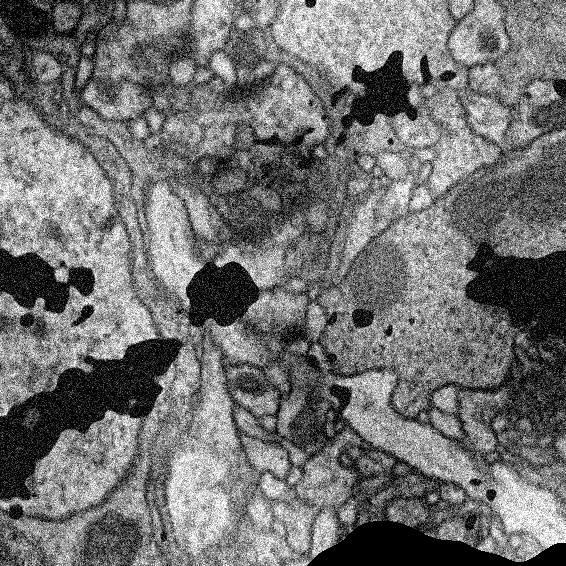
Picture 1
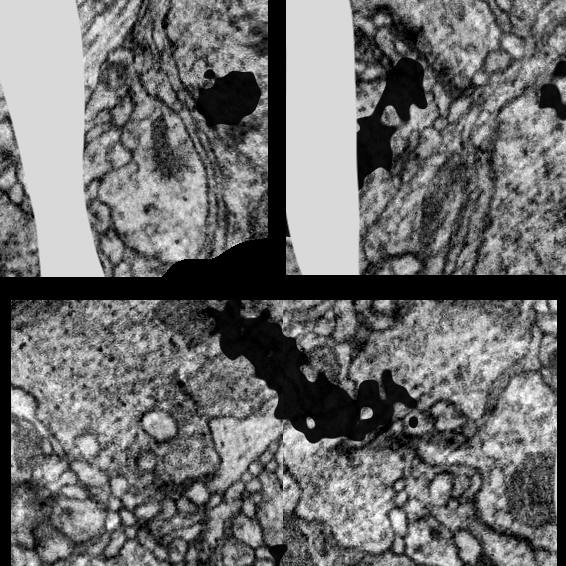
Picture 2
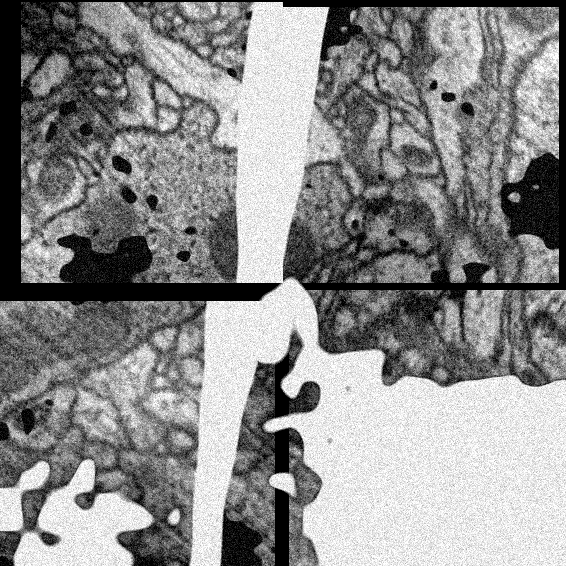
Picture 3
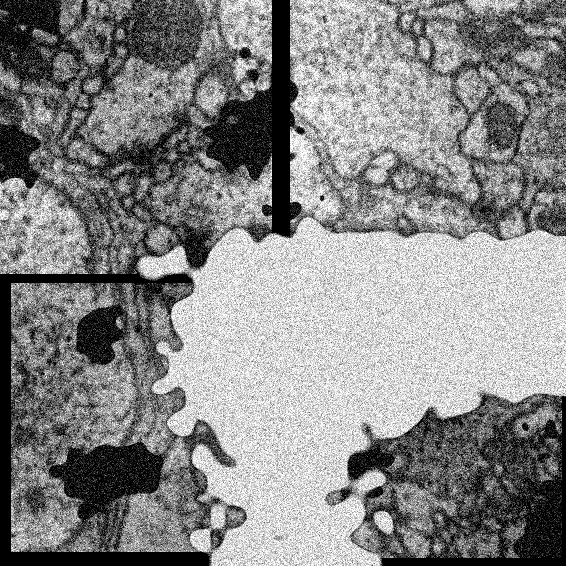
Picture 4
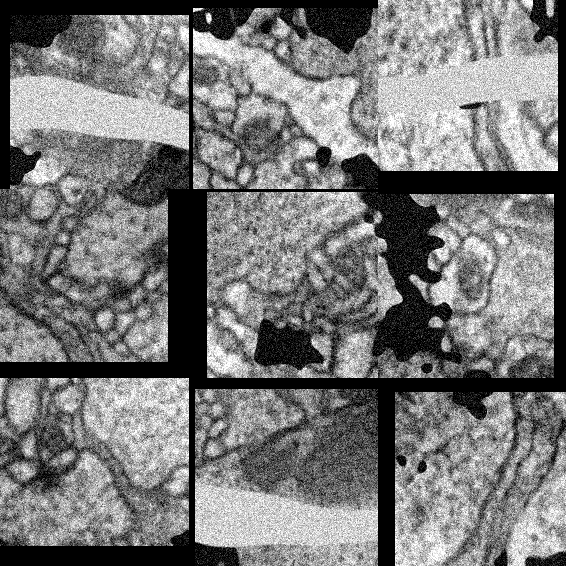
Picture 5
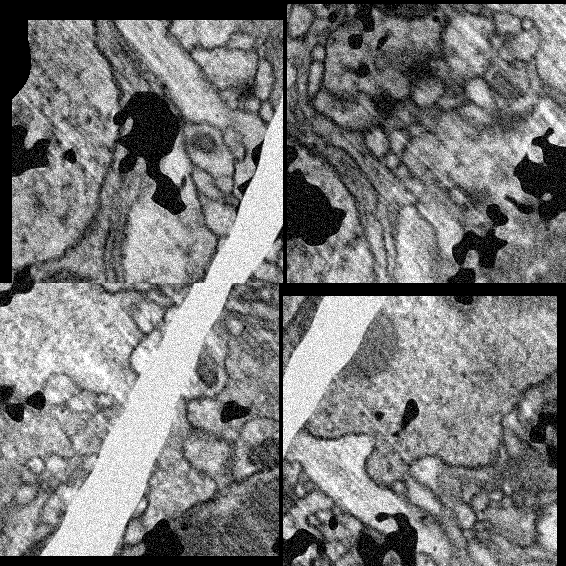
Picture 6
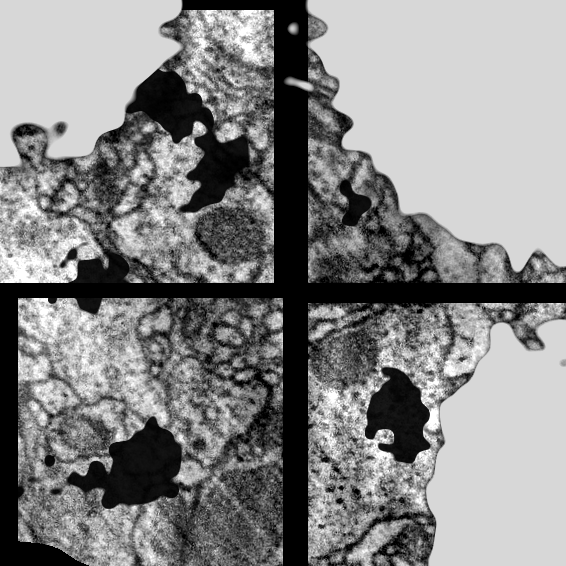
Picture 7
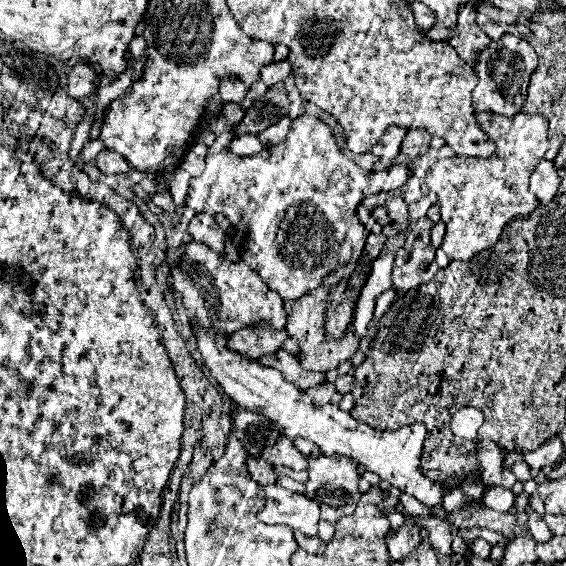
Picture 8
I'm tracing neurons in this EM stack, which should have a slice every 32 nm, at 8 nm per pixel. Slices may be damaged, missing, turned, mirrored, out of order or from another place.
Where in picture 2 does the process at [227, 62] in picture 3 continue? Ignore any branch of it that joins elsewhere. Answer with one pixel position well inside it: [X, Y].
[249, 532]

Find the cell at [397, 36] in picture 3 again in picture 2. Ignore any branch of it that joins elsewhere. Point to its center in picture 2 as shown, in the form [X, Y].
[111, 247]

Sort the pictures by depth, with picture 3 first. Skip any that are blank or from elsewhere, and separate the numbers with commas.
3, 1, 6, 5, 4, 7, 8, 2

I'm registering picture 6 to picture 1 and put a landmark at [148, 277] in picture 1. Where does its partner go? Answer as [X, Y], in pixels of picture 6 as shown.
[110, 28]

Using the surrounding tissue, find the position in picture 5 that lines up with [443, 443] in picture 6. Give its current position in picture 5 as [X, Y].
[249, 270]

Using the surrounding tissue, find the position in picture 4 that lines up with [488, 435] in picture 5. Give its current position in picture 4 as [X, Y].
[109, 412]

